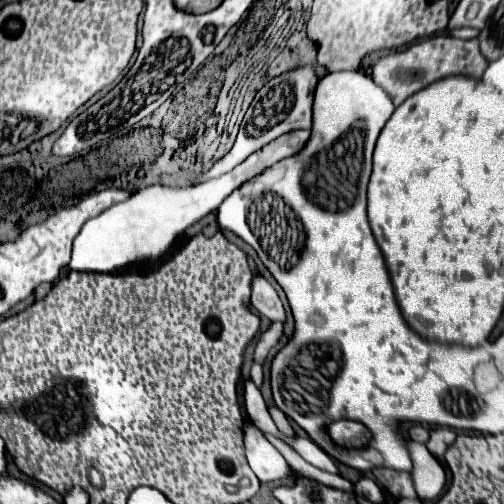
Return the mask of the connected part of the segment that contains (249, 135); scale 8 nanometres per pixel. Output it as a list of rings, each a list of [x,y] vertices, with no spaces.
[[[300,65],[300,67],[290,69],[290,71],[286,71],[278,77],[272,77],[256,93],[256,97],[254,97],[256,109],[254,107],[248,109],[248,113],[246,113],[246,117],[240,125],[240,131],[238,131],[238,137],[236,137],[232,151],[224,159],[220,159],[208,173],[204,173],[200,177],[200,181],[228,173],[230,169],[240,165],[244,159],[248,159],[254,151],[258,151],[260,147],[264,147],[266,143],[274,141],[276,137],[280,137],[284,133],[290,133],[290,131],[296,131],[296,129],[310,129],[312,127],[312,103],[314,103],[314,91],[316,91],[318,81],[320,79],[310,65]]]

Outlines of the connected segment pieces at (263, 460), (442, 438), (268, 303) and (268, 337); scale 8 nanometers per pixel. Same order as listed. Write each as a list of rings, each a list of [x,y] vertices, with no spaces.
[[[248,423],[245,426],[243,440],[248,465],[252,467],[252,471],[256,473],[256,477],[262,483],[278,481],[278,479],[284,479],[288,475],[292,475],[292,477],[302,476],[299,472],[290,469],[290,465],[284,461],[284,457],[276,451],[275,447],[268,444],[264,434],[259,432],[254,424]]]
[[[438,427],[438,429],[434,429],[434,431],[430,433],[430,441],[426,443],[426,447],[428,447],[428,451],[430,451],[438,461],[442,461],[446,449],[454,443],[454,439],[456,439],[456,433],[454,433],[452,429]]]
[[[264,277],[252,279],[252,305],[258,309],[260,315],[268,317],[270,321],[286,321],[286,309],[274,291],[274,287]]]
[[[272,323],[272,327],[268,331],[260,333],[260,339],[258,339],[258,345],[256,345],[256,353],[254,353],[256,363],[264,365],[268,353],[278,345],[282,335],[284,335],[284,327],[280,323]]]

